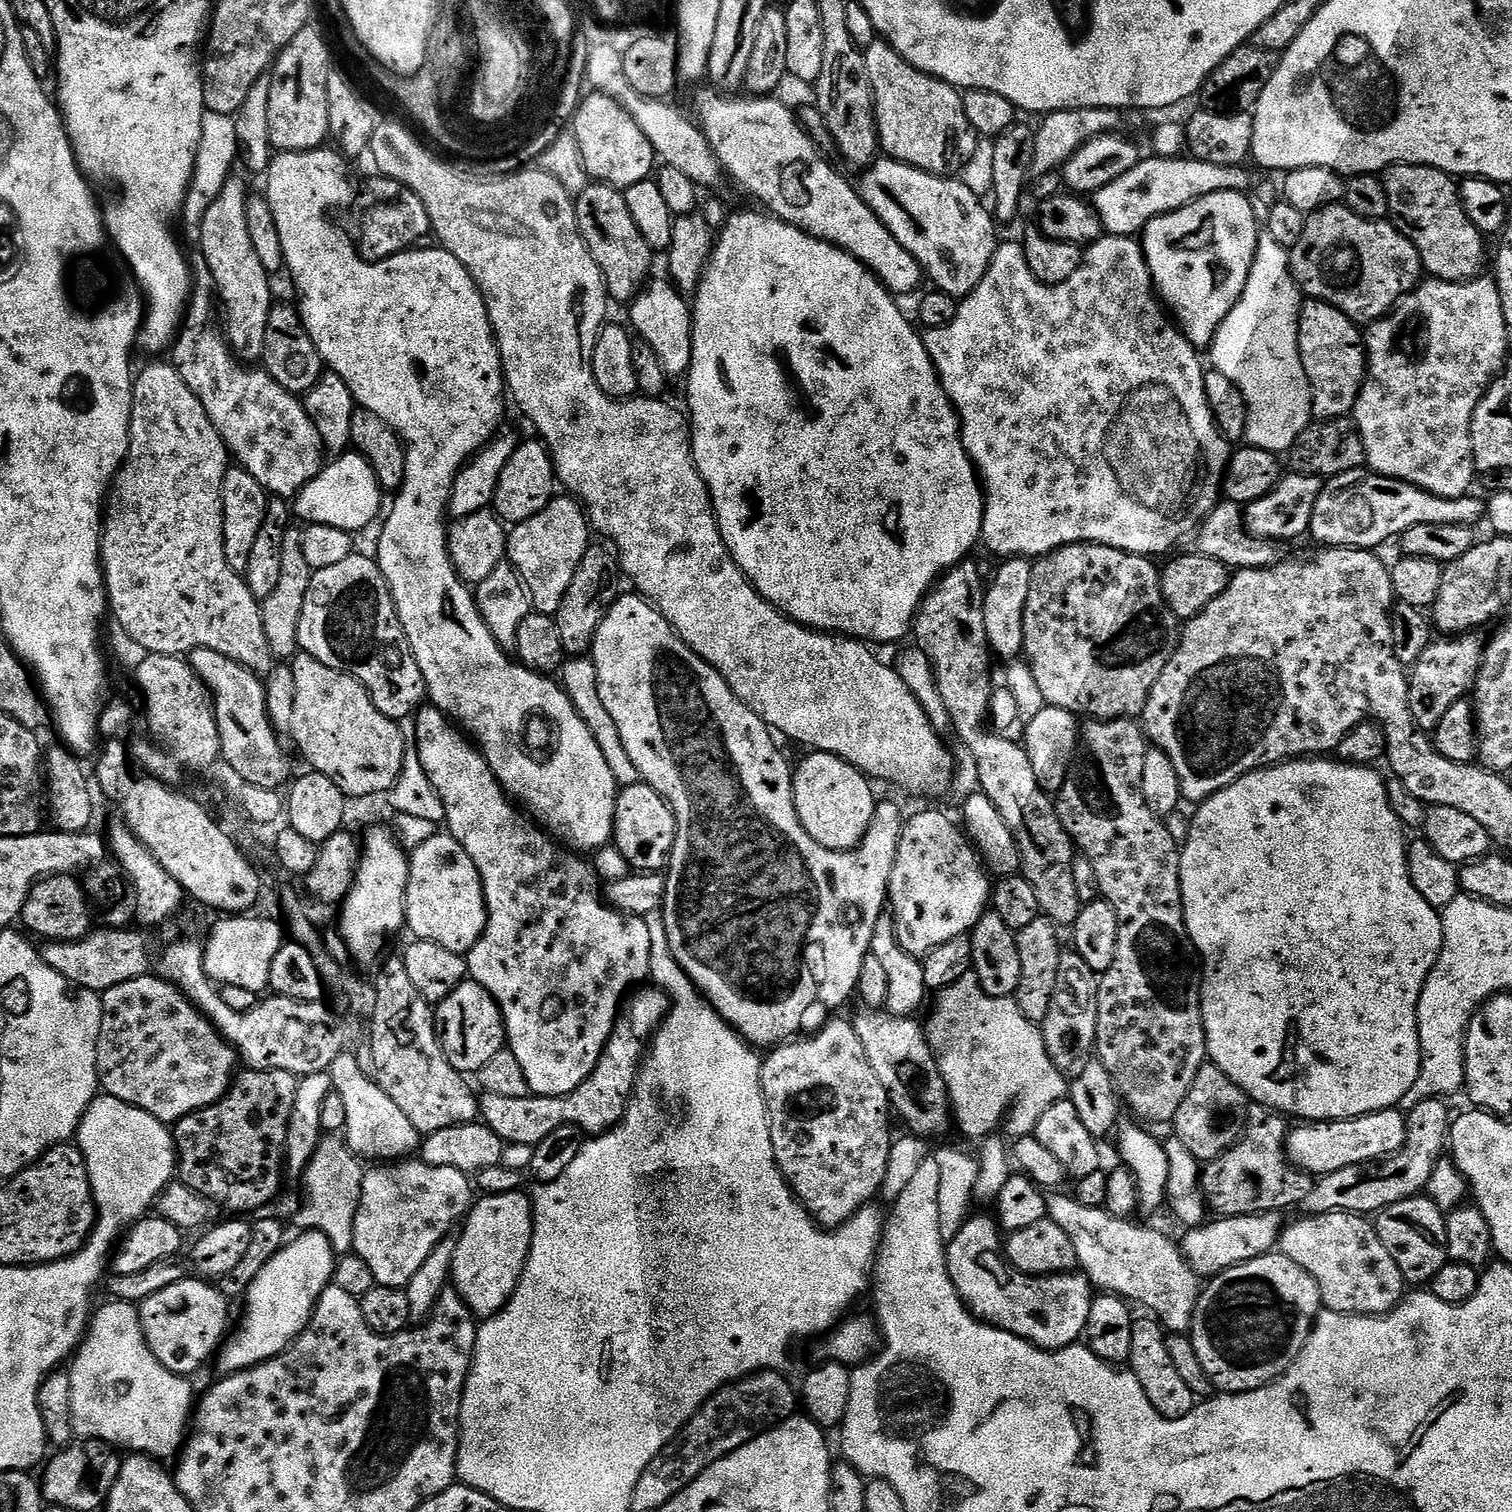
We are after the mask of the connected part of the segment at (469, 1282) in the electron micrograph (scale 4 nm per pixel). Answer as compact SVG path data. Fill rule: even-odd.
M523 1191L511 1192L510 1194L498 1194L497 1196L481 1195L479 1199L473 1203L466 1219L463 1221L462 1229L464 1233L459 1233L456 1242L456 1253L454 1254L454 1262L452 1263L452 1278L451 1283L454 1285L456 1292L466 1302L466 1306L472 1311L473 1316L477 1318L487 1318L489 1316L498 1315L505 1306L508 1305L508 1300L514 1294L514 1290L520 1281L520 1275L524 1273L524 1267L528 1261L528 1251L532 1245L532 1202L531 1199Z

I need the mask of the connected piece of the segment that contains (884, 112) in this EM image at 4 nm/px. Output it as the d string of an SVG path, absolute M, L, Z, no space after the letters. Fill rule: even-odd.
M883 38L863 49L863 54L883 155L935 176L952 178L963 173L978 143L976 131L966 118L963 95L945 80L910 66Z

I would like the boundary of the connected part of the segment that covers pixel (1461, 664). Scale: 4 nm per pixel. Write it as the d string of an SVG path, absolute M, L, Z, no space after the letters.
M1473 630L1451 638L1433 639L1426 646L1426 650L1422 650L1422 654L1418 654L1418 658L1410 666L1408 672L1408 709L1414 722L1423 732L1431 734L1438 726L1438 718L1442 714L1446 714L1446 710L1450 710L1450 706L1454 706L1454 702L1465 699L1469 695L1484 657L1486 640L1480 635L1479 631Z

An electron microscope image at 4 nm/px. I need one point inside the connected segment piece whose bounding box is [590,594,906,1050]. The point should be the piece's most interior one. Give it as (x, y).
(772, 929)

